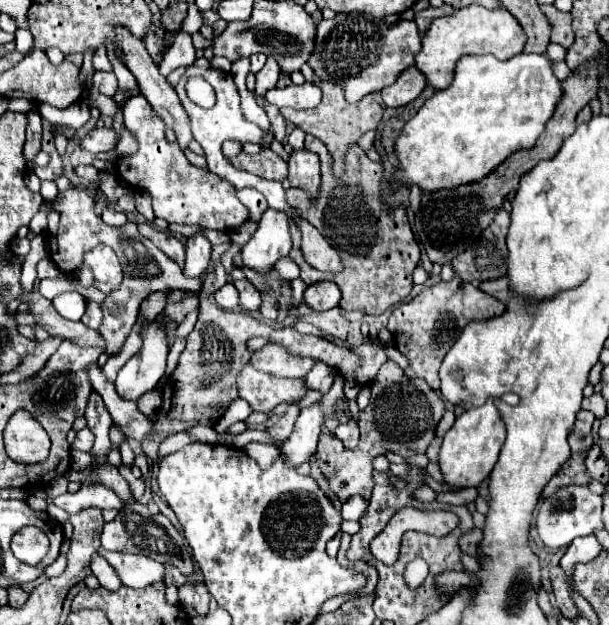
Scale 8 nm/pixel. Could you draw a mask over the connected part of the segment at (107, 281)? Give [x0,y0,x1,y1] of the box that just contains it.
[83,247,121,289]

